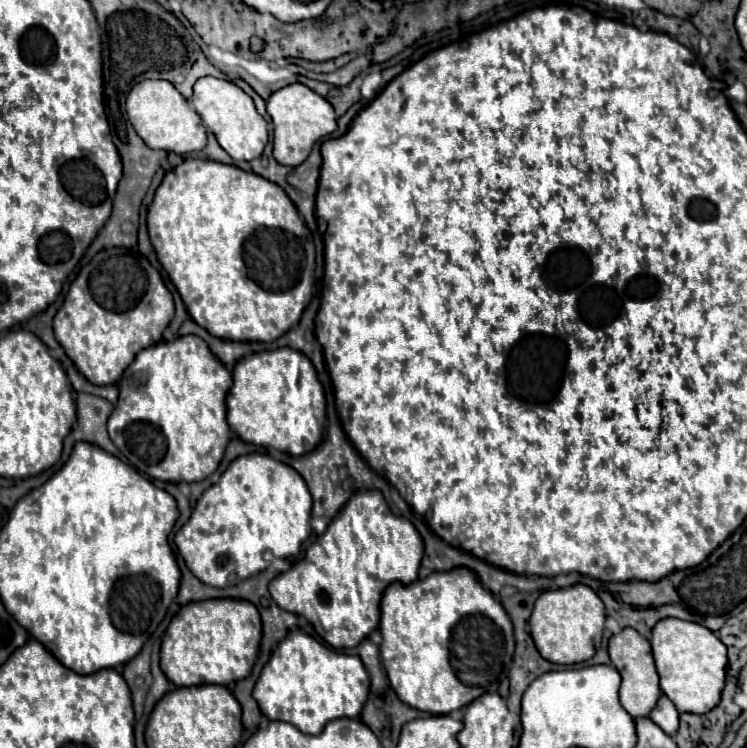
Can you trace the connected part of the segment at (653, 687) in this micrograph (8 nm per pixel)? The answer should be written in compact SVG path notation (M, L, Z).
M623 628L619 634L611 636L611 640L609 640L609 656L611 656L613 666L619 670L621 678L623 678L621 688L619 688L623 708L633 718L645 718L651 712L651 708L655 708L655 704L661 696L659 676L657 676L657 670L655 670L655 664L653 664L653 654L651 654L649 640L645 640L633 628Z

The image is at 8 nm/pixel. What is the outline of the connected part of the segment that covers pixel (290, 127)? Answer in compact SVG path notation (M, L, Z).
M289 84L271 94L267 112L273 120L273 158L283 166L299 166L309 156L313 144L337 130L337 116L333 106L303 84Z

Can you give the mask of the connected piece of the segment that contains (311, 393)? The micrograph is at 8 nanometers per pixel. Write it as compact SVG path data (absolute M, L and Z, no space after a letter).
M291 348L245 356L235 366L233 388L227 396L227 422L239 438L289 456L315 450L325 436L326 400L311 362Z

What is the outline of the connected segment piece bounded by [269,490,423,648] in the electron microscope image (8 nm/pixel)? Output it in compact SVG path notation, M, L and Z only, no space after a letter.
M365 490L357 492L347 502L347 506L333 518L325 534L313 546L309 546L301 562L279 574L269 584L269 592L279 608L305 616L313 624L313 628L317 628L317 634L333 648L353 648L379 626L379 604L385 588L393 582L401 582L405 586L415 582L421 558L423 540L415 526L407 518L395 516L379 490Z

